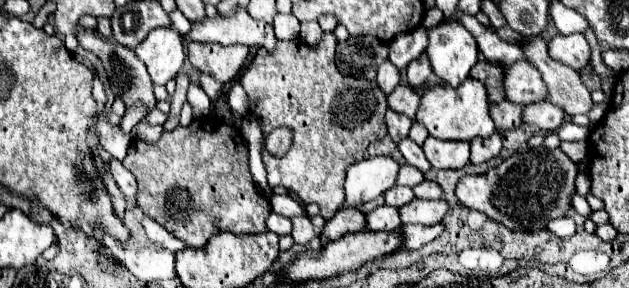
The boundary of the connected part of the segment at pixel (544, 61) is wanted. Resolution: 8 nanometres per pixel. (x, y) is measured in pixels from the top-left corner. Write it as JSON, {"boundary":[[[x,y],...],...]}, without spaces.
{"boundary":[[[544,37],[526,39],[524,53],[528,61],[532,61],[534,67],[542,73],[542,79],[550,91],[550,103],[562,107],[568,115],[588,115],[592,111],[594,101],[590,91],[582,85],[580,75],[548,57],[548,45]]]}

